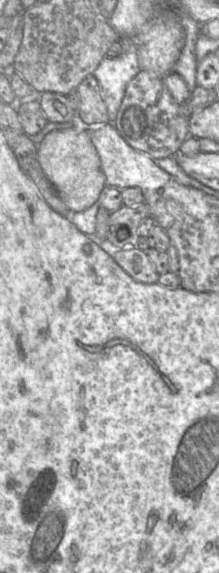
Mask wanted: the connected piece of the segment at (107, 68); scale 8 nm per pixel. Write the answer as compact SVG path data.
M120 37L119 42L122 46L122 53L118 57L114 58L105 56L93 72L95 79L98 81L104 102L106 104L109 122L115 121L128 83L141 70L138 62L135 38Z

